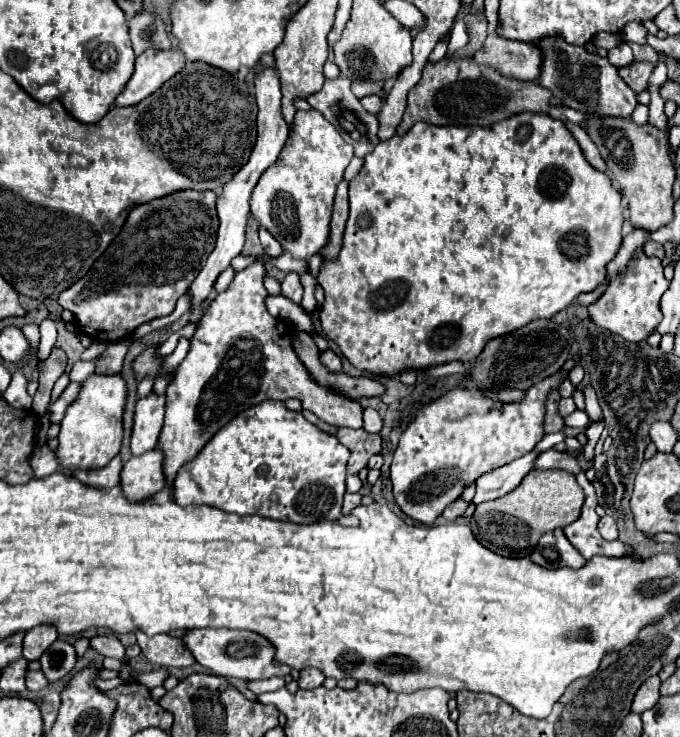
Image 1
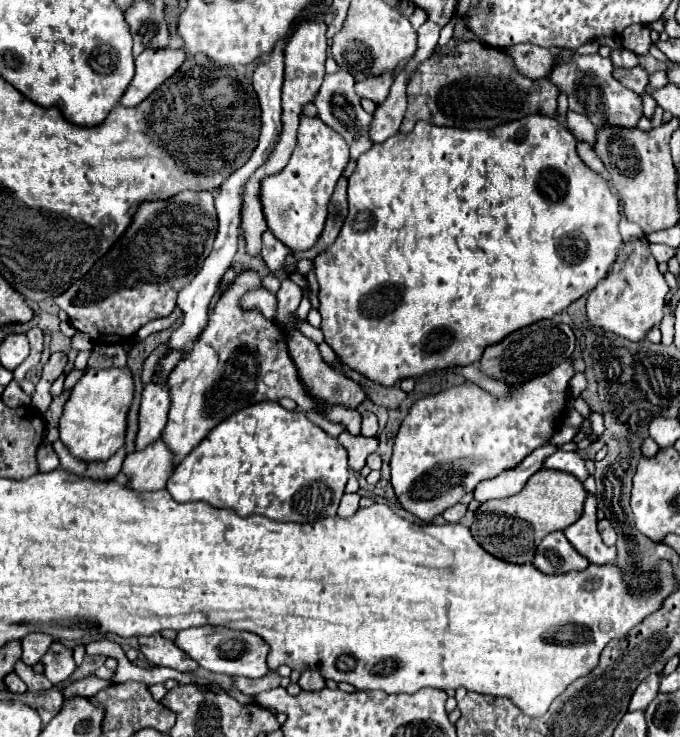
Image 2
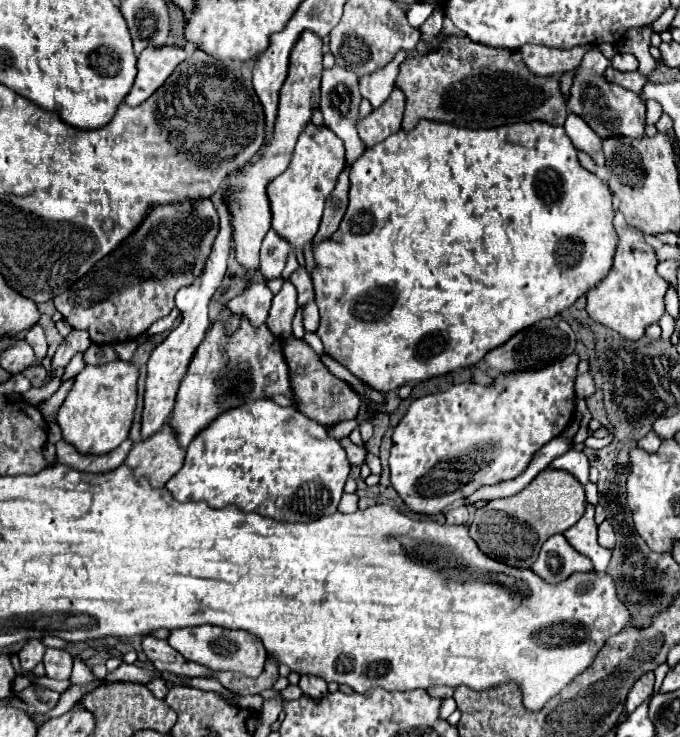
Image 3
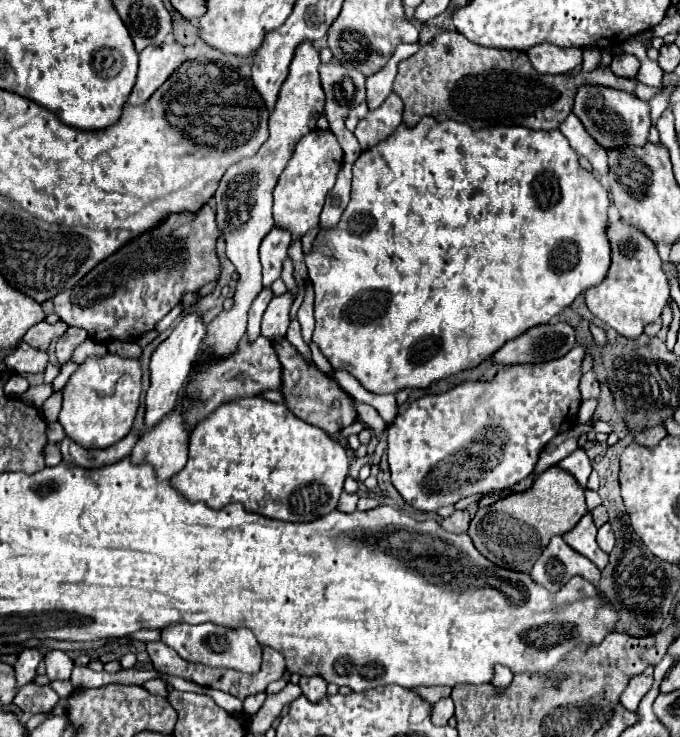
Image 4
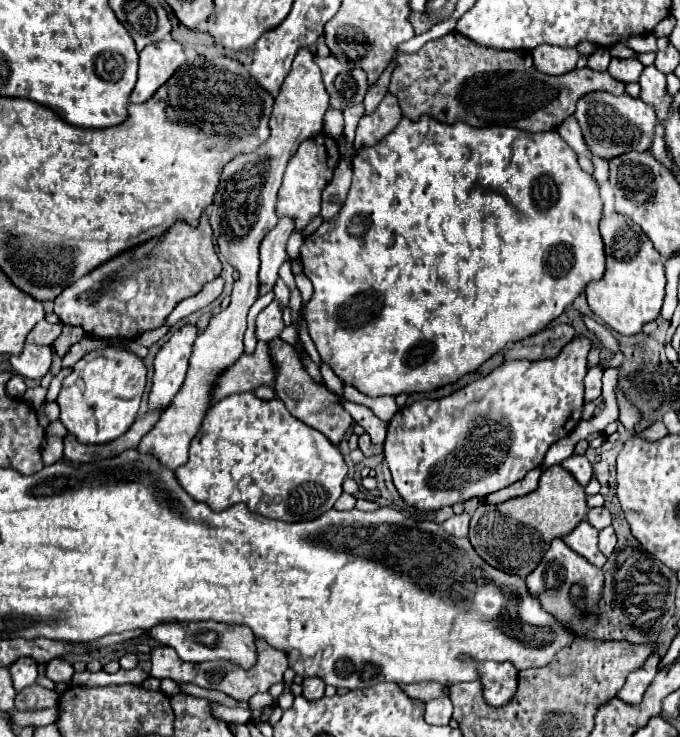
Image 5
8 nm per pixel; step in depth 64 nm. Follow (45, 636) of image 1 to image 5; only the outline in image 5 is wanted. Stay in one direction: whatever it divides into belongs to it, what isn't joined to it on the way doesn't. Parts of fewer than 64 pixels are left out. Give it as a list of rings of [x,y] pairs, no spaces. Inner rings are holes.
[[[16,660],[16,664],[12,664],[12,668],[10,668],[10,674],[12,674],[14,690],[20,692],[26,686],[32,686],[36,682],[36,676],[38,676],[36,662],[34,660]]]

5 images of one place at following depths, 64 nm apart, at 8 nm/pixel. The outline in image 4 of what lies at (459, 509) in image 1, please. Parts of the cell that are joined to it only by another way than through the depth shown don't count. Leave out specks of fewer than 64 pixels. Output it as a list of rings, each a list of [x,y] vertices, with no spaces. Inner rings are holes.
[[[460,510],[460,512],[454,512],[452,516],[444,518],[444,520],[442,520],[442,526],[444,526],[444,530],[458,534],[458,532],[466,532],[466,530],[468,530],[470,521],[471,516],[469,512]]]

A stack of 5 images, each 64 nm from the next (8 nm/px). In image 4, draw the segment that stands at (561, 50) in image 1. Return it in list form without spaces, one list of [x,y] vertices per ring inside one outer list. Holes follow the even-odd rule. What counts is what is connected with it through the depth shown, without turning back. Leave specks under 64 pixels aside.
[[[584,48],[584,64],[582,64],[582,70],[592,72],[592,70],[598,68],[598,62],[600,62],[600,50],[598,48]],[[584,86],[576,94],[572,112],[580,118],[586,132],[604,150],[614,150],[614,148],[624,148],[624,146],[644,146],[648,142],[648,134],[652,128],[650,106],[646,106],[646,102],[638,100],[634,94],[616,92],[616,90],[600,88],[600,86]],[[616,118],[618,118],[618,130],[616,130]]]

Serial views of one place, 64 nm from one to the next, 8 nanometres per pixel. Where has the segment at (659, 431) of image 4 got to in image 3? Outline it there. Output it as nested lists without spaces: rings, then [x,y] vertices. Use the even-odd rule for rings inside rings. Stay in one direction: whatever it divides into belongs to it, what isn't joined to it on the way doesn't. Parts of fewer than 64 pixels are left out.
[[[650,430],[644,438],[640,438],[640,440],[638,440],[638,446],[640,446],[640,448],[644,448],[646,452],[656,452],[656,448],[660,446],[660,442],[662,442],[662,440],[660,440],[660,436],[658,436],[654,430]]]

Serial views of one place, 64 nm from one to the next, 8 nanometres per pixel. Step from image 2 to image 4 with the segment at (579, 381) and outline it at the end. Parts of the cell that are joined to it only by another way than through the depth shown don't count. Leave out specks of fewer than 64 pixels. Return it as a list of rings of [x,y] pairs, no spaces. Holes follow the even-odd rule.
[[[590,370],[590,372],[586,372],[582,376],[582,380],[580,380],[580,392],[582,392],[582,400],[598,398],[600,396],[600,382],[598,382],[594,370]]]

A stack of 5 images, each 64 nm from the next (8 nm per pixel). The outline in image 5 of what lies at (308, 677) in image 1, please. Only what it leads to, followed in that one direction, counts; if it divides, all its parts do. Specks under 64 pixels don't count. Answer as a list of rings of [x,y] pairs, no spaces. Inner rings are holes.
[[[304,678],[302,688],[304,688],[304,696],[306,696],[308,700],[320,700],[320,698],[324,696],[326,684],[320,682],[318,678]]]

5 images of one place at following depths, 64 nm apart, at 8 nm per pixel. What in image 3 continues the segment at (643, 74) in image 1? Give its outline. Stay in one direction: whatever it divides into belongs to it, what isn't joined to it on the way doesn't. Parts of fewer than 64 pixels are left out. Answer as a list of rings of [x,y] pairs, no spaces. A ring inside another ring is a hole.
[[[612,66],[604,72],[604,78],[606,78],[608,82],[618,84],[618,86],[622,86],[622,88],[626,88],[626,90],[636,92],[636,94],[640,94],[642,86],[646,84],[646,78],[640,76],[640,72],[616,72]]]

